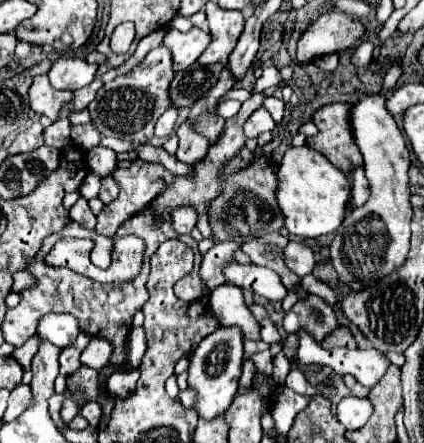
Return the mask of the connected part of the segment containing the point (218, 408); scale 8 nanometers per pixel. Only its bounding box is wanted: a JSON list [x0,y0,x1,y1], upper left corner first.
[188,327,244,419]

